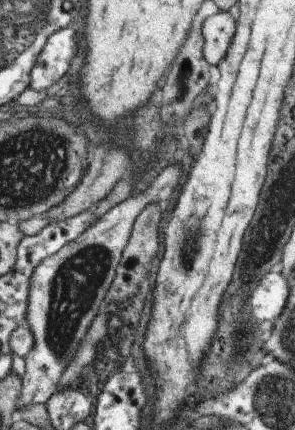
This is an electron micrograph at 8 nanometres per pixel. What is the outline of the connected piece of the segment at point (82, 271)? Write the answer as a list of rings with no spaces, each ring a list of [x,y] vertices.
[[[179,163],[167,165],[145,192],[137,197],[130,196],[109,210],[75,240],[64,244],[55,254],[45,257],[33,269],[26,326],[32,332],[34,343],[24,358],[26,373],[22,378],[18,410],[28,404],[46,404],[56,392],[61,374],[74,359],[76,350],[87,334],[97,311],[106,304],[108,290],[115,278],[123,249],[130,239],[134,220],[149,203],[169,202],[181,174],[183,172]]]

